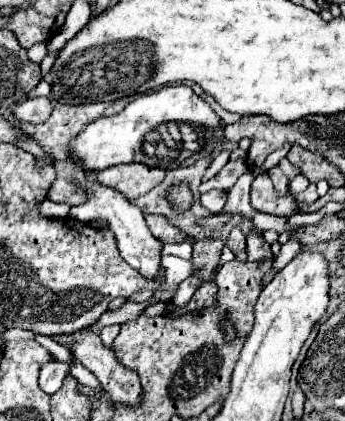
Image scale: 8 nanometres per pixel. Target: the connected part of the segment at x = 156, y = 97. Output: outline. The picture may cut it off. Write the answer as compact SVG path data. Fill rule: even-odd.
M168 85L128 103L118 115L100 117L94 123L86 125L82 133L72 137L72 141L68 143L68 155L84 171L102 171L120 163L144 163L148 167L176 169L190 165L204 155L210 155L212 151L216 151L216 147L220 147L222 139L222 123L216 113L198 95L194 95L190 87ZM182 123L190 125L196 131L194 145L186 145L180 135L174 137L170 133L170 129L178 129Z

